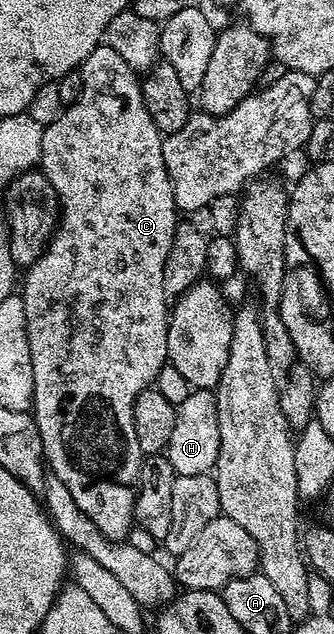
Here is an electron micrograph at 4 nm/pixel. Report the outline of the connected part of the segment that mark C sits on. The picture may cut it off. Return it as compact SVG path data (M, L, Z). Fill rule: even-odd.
M105 45L97 46L89 57L85 57L82 67L78 68L81 77L81 93L75 103L68 103L63 108L61 117L43 128L41 137L41 157L39 167L53 185L55 194L59 196L60 217L48 244L43 252L26 268L21 279L21 296L25 305L25 321L28 325L29 353L32 354L33 389L35 390L33 414L37 421L37 429L41 433L43 457L50 474L57 476L69 489L70 496L93 521L93 525L107 539L123 541L128 538L135 518L135 492L139 482L142 452L137 439L134 421L135 399L143 390L150 388L156 382L158 373L167 357L167 320L169 318L169 300L164 290L165 261L169 256L170 246L173 245L175 226L177 224L177 208L173 197L173 185L169 181L169 173L165 169L163 156L164 136L153 125L153 117L149 117L149 109L145 109L143 89L140 76L125 60Z

